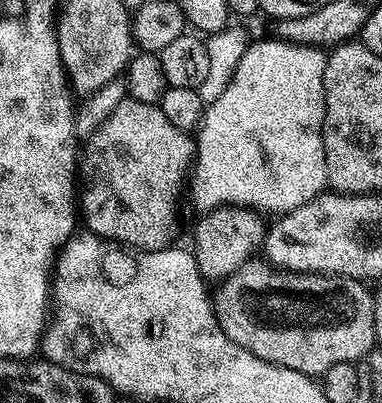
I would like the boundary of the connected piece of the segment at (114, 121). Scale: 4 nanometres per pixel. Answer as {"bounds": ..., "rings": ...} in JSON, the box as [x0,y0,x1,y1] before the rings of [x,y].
{"bounds":[80,96,195,252],"rings":[[[129,96],[124,97],[122,102],[116,104],[111,115],[108,116],[98,127],[87,137],[86,151],[80,154],[80,218],[86,221],[85,229],[89,233],[97,234],[98,237],[106,239],[107,242],[117,242],[123,247],[135,252],[149,252],[151,250],[165,250],[171,245],[174,238],[174,213],[178,210],[178,193],[183,192],[182,181],[187,181],[192,170],[192,163],[195,161],[195,139],[187,131],[176,128],[176,124],[168,121],[164,116],[161,105],[153,102],[141,102]]]}

